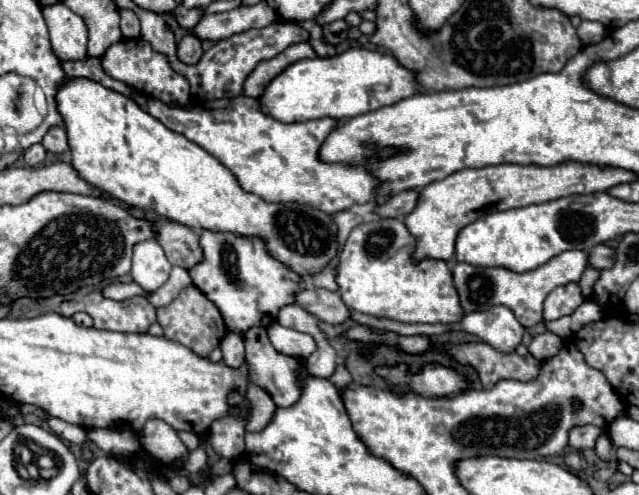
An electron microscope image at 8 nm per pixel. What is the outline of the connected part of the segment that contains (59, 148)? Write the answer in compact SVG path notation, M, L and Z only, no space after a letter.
M51 127L45 133L41 145L51 153L67 153L69 145L67 145L67 137L65 137L65 129L63 127Z

